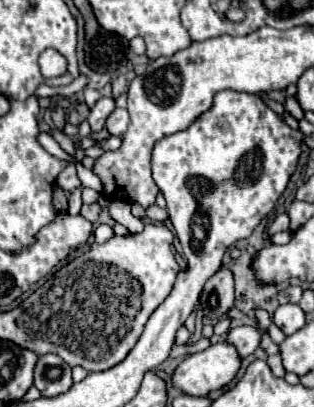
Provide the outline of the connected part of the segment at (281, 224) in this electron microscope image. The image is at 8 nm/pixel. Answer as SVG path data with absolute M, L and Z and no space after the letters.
M281 213L275 217L275 221L269 225L269 231L267 231L267 239L271 239L271 235L279 233L279 231L287 231L289 229L289 215L287 213Z

